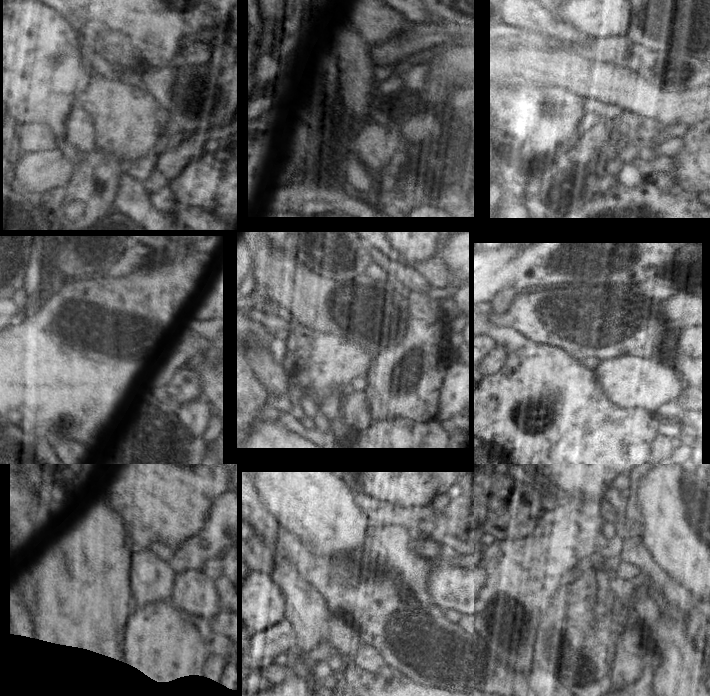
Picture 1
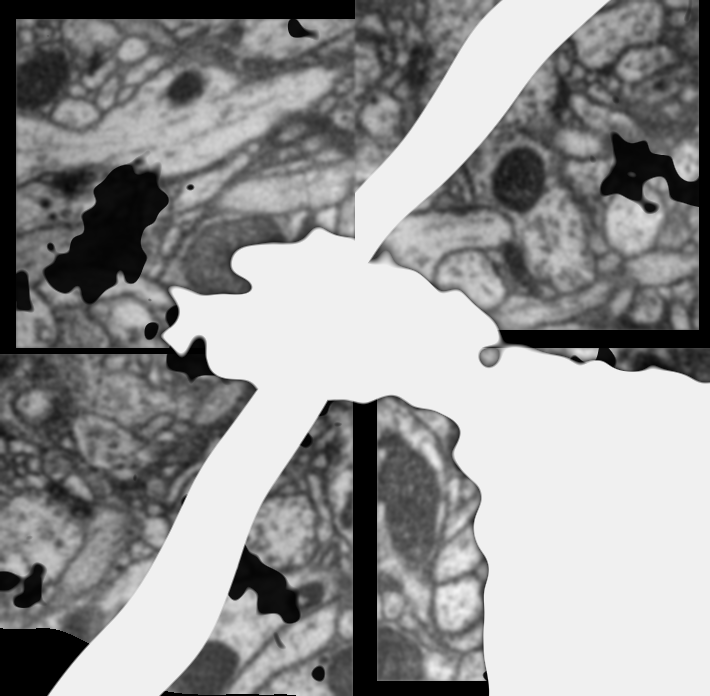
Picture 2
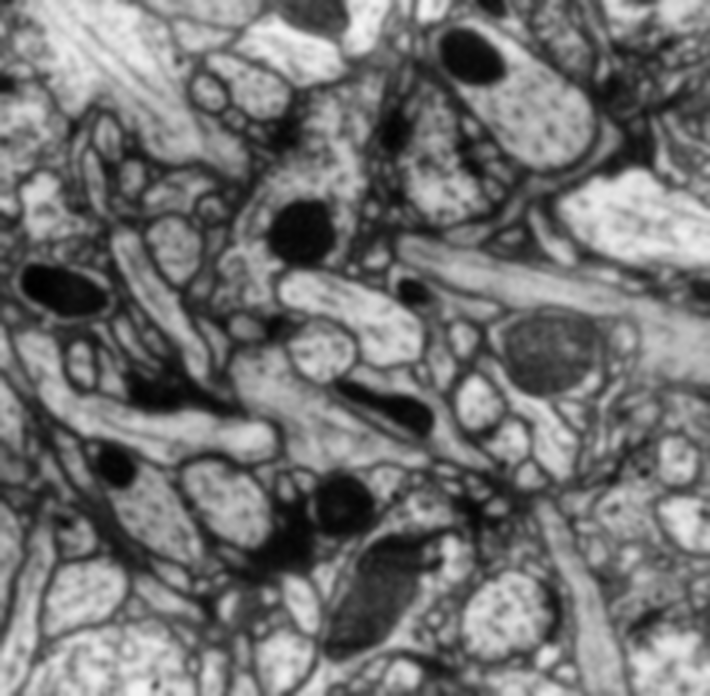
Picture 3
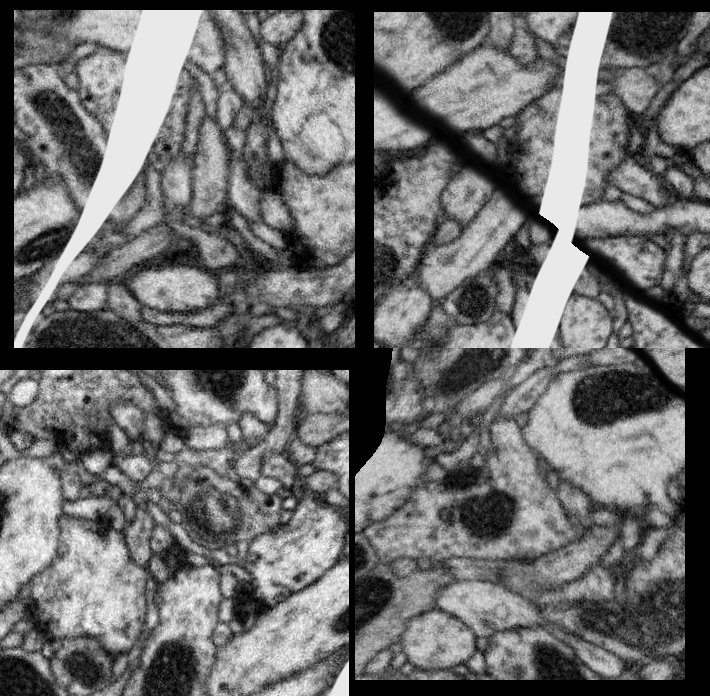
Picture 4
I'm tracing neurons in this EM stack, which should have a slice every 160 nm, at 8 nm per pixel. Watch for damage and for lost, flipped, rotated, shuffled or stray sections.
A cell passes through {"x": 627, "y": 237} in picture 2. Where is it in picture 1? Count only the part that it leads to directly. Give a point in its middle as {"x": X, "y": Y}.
{"x": 123, "y": 112}

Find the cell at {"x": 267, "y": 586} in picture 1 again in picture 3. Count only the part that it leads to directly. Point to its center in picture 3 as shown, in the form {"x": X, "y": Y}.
{"x": 283, "y": 659}

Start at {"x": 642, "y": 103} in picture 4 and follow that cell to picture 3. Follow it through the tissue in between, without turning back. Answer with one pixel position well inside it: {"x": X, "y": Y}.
{"x": 195, "y": 39}

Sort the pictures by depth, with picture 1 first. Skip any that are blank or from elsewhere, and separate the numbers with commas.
1, 4, 2, 3

